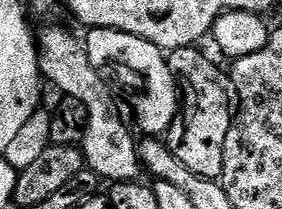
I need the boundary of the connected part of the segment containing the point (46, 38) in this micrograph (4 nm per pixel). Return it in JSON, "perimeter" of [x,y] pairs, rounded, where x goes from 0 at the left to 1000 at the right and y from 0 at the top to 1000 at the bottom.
{"perimeter":[[[170,124],[135,163],[135,254],[152,388],[167,407],[174,392],[177,407],[202,411],[234,464],[259,469],[241,478],[291,531],[291,636],[277,694],[298,722],[301,799],[383,880],[486,866],[504,833],[486,665],[468,665],[472,627],[457,589],[418,541],[369,378],[333,306],[319,306],[301,206],[287,187],[280,201],[248,148],[223,144],[213,124]]]}

